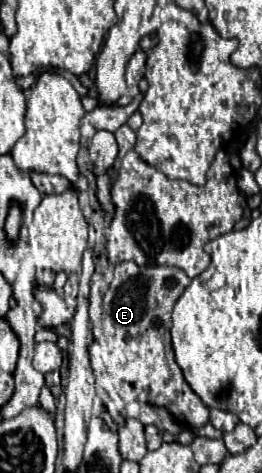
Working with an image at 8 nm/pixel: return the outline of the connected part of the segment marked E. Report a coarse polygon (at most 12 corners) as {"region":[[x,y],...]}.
{"region":[[122,262],[102,304],[124,402],[204,426],[170,342],[180,268]]}

